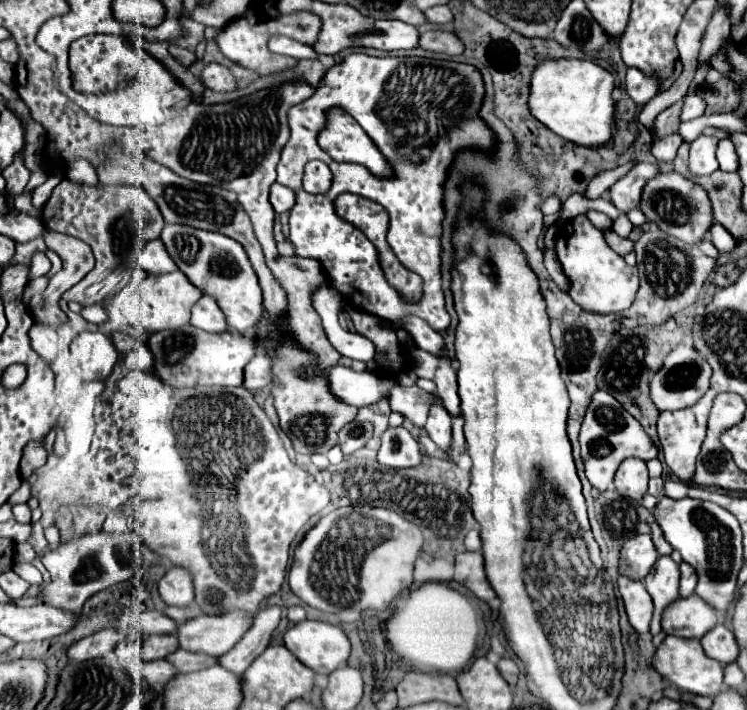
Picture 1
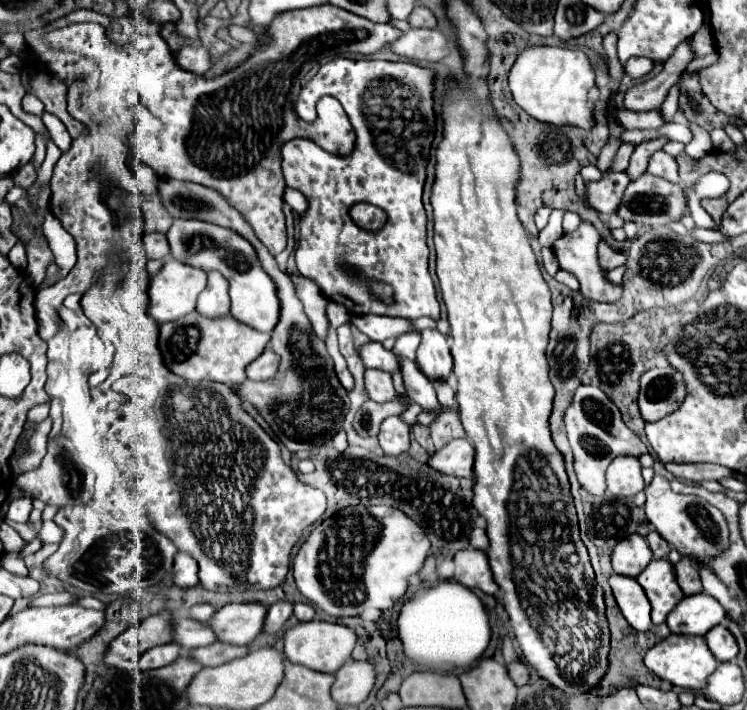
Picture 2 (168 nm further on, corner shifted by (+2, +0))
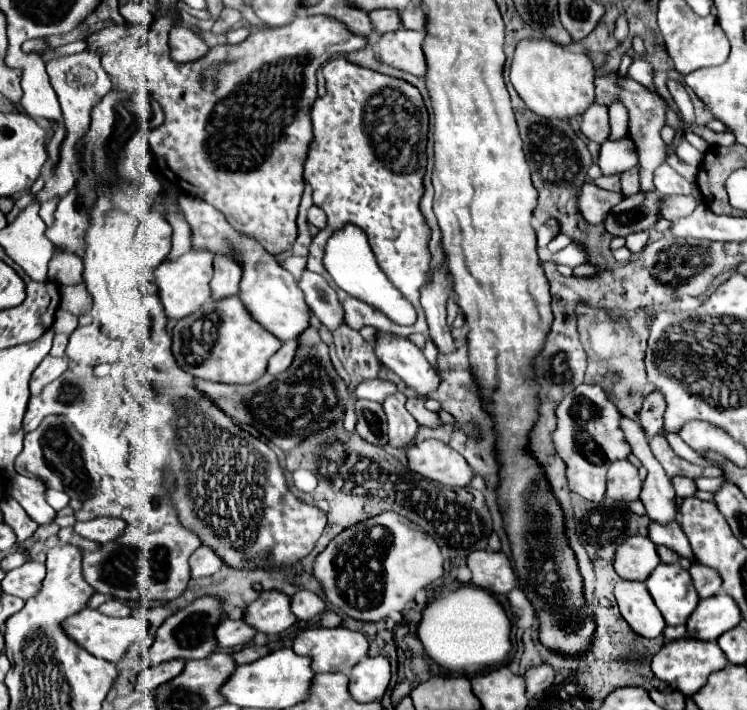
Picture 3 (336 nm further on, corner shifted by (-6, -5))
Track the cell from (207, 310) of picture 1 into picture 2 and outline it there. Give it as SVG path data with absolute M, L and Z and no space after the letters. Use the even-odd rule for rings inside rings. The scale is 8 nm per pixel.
M208 273L208 285L198 297L196 311L204 317L226 317L230 313L228 281L220 273Z

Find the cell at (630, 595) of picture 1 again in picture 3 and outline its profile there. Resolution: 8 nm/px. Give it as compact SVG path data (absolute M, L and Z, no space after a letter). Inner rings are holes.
M620 580L614 588L614 596L622 618L636 634L644 638L656 638L662 634L666 622L652 602L652 596L648 594L644 582Z

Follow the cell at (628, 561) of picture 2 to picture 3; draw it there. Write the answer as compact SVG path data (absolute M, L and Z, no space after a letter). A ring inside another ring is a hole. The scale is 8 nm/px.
M632 536L622 542L614 554L614 570L622 580L644 582L660 564L656 544L646 536Z

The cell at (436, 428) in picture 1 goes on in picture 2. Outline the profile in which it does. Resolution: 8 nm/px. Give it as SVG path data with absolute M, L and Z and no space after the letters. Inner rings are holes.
M400 359L400 373L404 377L404 385L406 385L406 395L418 403L424 411L432 411L434 413L434 421L436 417L440 417L442 413L442 405L436 399L436 391L434 385L428 377L424 377L424 373L418 369L418 365L410 359Z

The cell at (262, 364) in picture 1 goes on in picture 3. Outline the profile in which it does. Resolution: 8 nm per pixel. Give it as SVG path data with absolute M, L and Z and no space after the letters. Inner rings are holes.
M296 340L284 342L282 348L270 358L270 362L268 362L268 372L270 372L270 374L280 374L280 372L288 370L288 366L292 364L294 354L296 354Z

